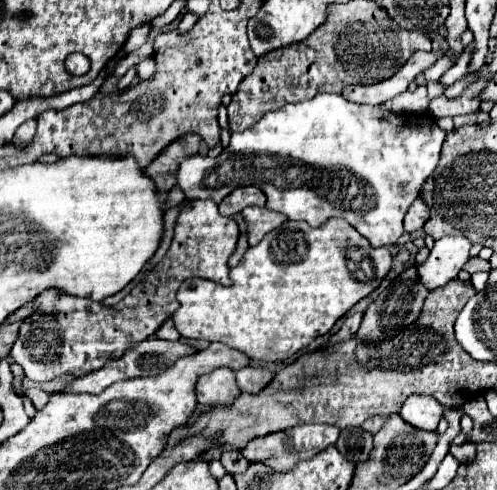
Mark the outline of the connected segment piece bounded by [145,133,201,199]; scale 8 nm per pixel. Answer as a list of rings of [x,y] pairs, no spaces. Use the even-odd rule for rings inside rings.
[[[195,133],[183,135],[181,139],[173,141],[153,163],[145,169],[145,173],[155,181],[161,199],[177,185],[177,169],[185,157],[199,153],[201,137]]]

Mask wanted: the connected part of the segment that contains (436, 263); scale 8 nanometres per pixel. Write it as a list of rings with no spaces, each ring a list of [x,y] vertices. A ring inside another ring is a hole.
[[[447,235],[435,241],[435,247],[429,253],[427,261],[417,267],[417,275],[421,283],[429,291],[445,287],[451,279],[457,277],[457,273],[469,261],[469,249],[471,243],[465,237]]]

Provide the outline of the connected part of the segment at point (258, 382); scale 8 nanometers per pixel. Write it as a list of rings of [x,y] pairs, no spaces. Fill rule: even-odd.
[[[245,367],[237,373],[237,385],[243,393],[259,393],[265,383],[273,379],[275,373],[271,373],[265,367]]]

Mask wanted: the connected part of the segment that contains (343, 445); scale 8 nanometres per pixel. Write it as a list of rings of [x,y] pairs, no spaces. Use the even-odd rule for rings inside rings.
[[[361,427],[343,429],[341,439],[337,441],[337,449],[353,465],[359,465],[369,457],[369,453],[373,449],[373,437],[369,433],[365,433]]]

